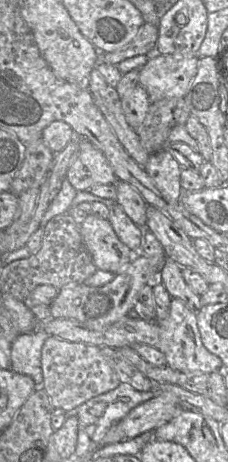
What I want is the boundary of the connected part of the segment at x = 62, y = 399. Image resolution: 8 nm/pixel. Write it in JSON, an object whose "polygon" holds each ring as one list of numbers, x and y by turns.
{"polygon":[[50,336,42,347,41,367,43,375,41,388,48,394,55,409,63,409,66,412,121,384,101,354,100,347,90,344,70,342]]}

